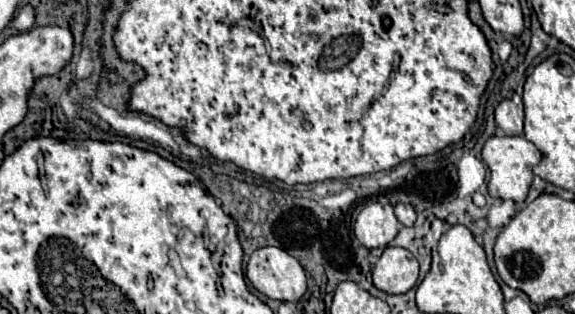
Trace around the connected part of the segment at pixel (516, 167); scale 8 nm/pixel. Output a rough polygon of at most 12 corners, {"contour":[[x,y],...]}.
{"contour":[[523,135],[483,147],[489,195],[523,203],[541,153]]}

